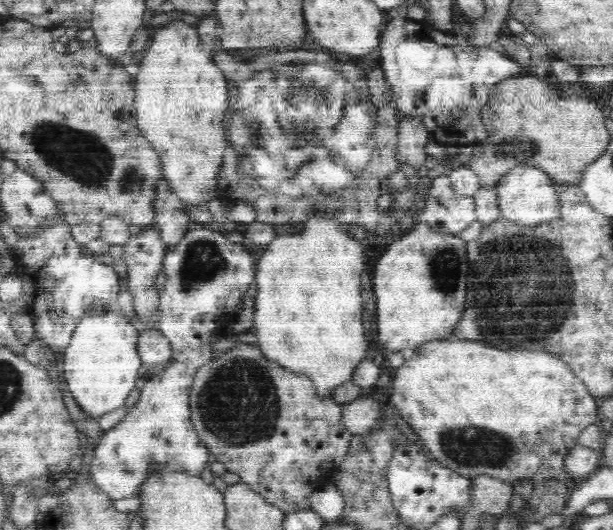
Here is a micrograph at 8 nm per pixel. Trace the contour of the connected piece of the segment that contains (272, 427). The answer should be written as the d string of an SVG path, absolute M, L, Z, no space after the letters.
M239 342L199 367L191 386L189 408L191 422L209 448L212 460L223 462L228 471L241 477L242 483L263 494L286 514L307 508L308 494L336 475L353 435L341 425L340 405L333 399L319 397L309 375L291 372L268 359L257 345Z

